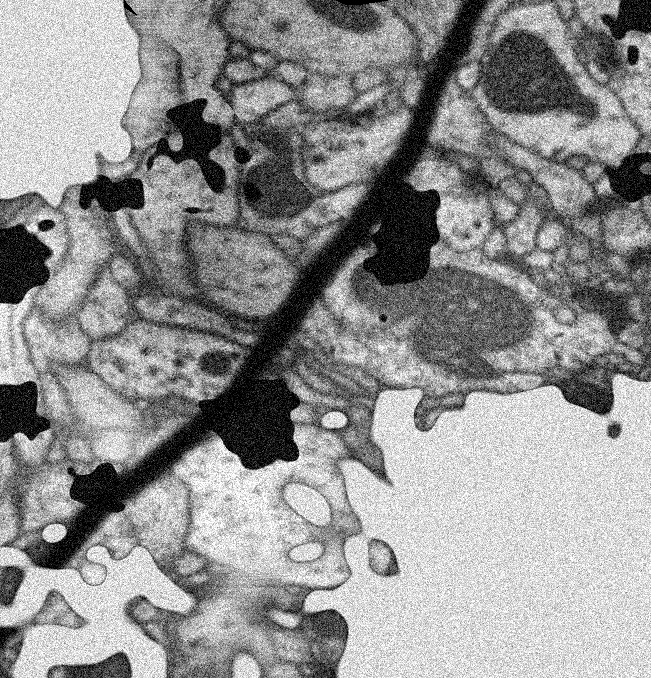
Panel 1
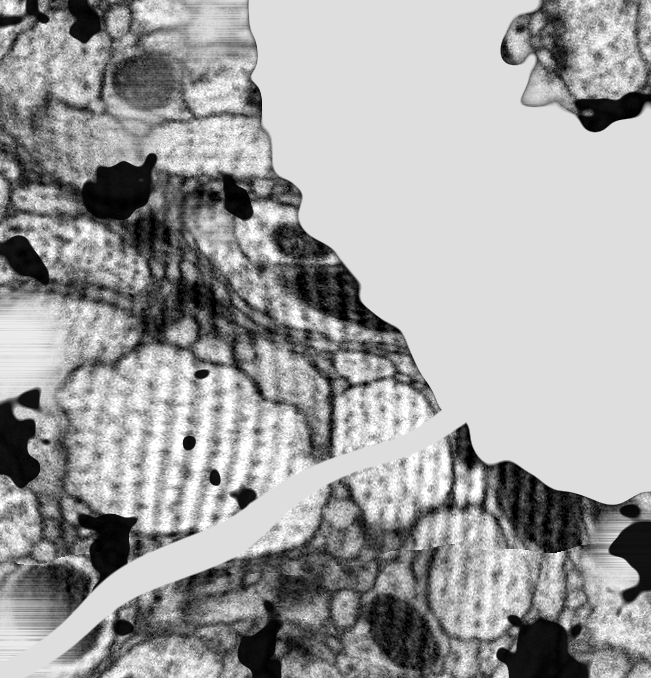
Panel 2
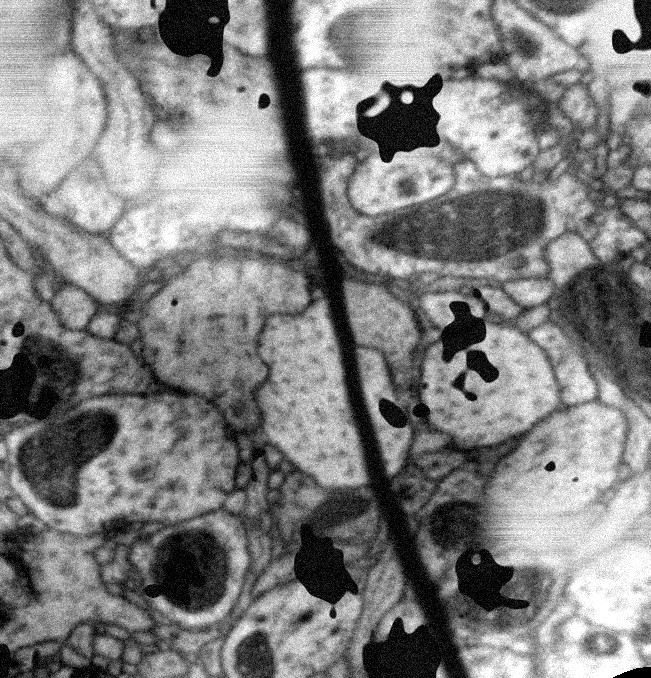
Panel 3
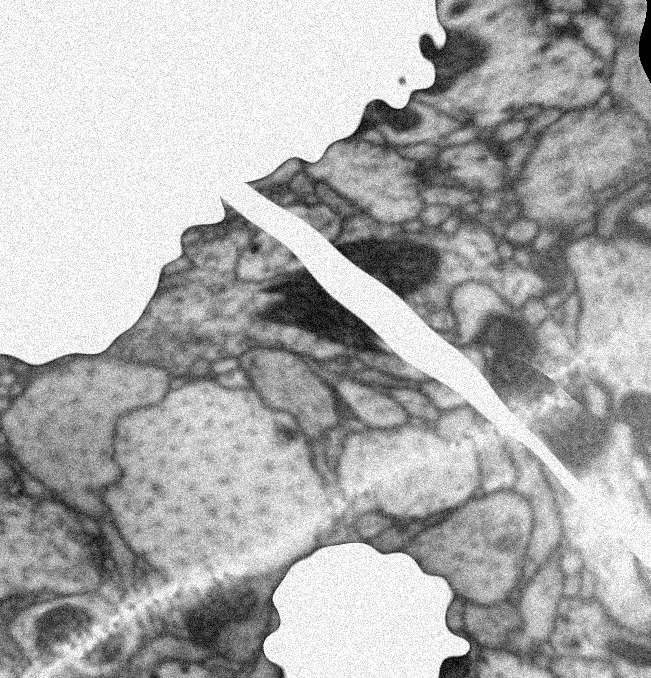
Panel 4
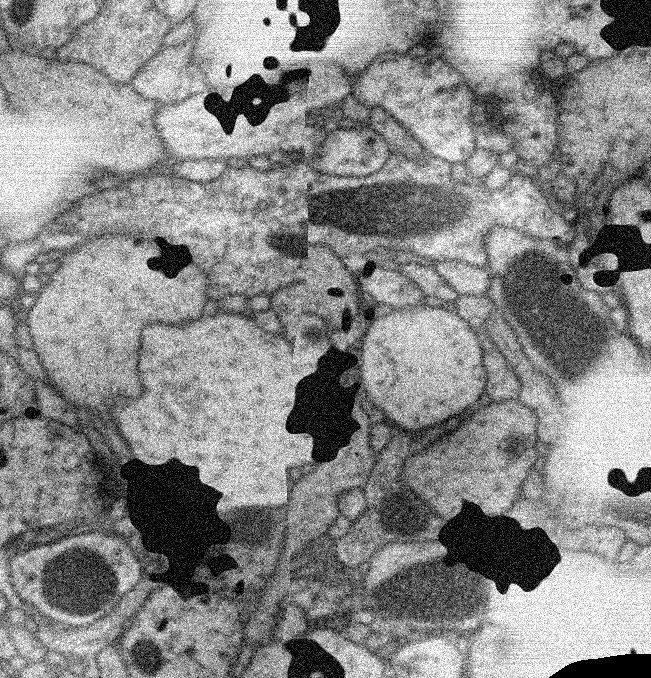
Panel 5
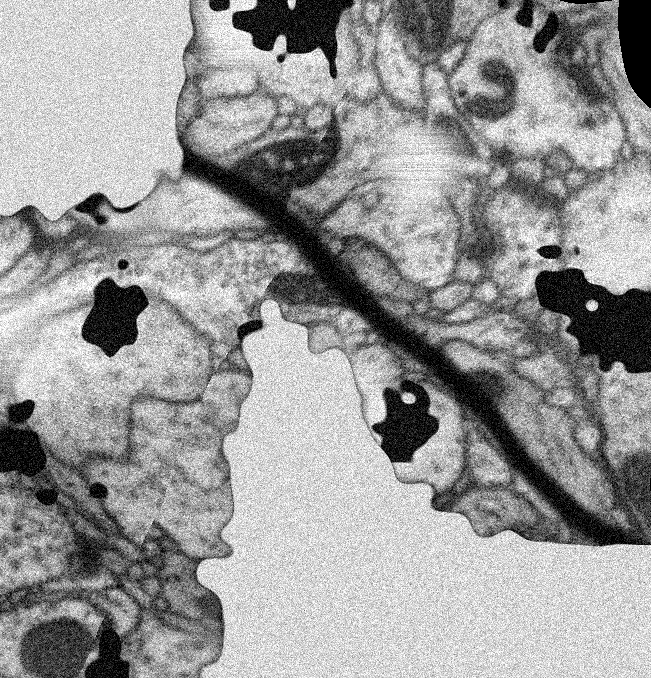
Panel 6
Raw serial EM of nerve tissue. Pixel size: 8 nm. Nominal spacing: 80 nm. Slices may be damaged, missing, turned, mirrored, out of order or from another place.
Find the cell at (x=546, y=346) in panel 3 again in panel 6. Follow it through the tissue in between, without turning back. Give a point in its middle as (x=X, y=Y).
(x=486, y=468)

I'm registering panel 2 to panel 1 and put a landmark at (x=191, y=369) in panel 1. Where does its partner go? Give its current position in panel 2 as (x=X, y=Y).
(x=68, y=256)

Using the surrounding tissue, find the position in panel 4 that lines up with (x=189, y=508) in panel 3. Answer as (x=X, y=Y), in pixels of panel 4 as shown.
(x=67, y=587)

